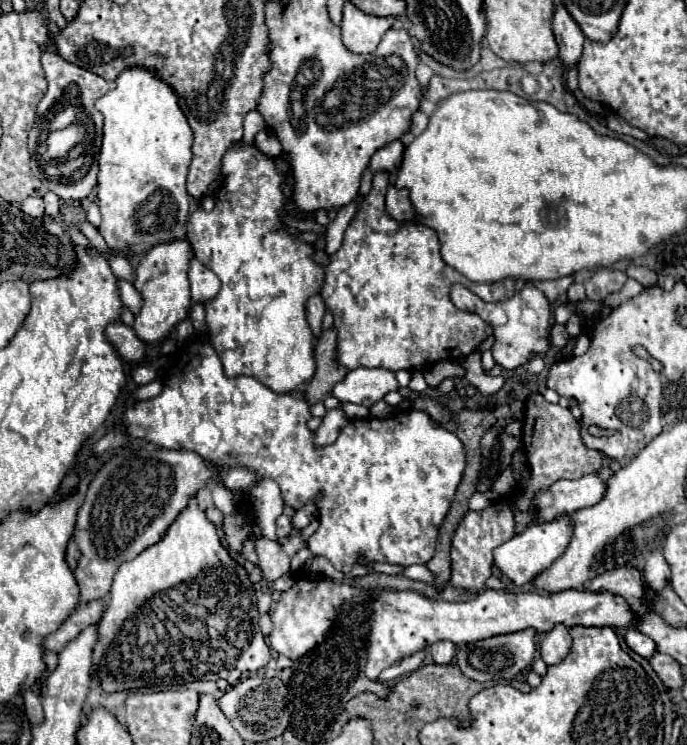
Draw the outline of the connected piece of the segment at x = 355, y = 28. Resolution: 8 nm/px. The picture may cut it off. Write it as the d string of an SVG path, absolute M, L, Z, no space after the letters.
M345 1L341 37L349 51L353 53L373 53L383 37L383 33L393 25L397 17L375 17L357 9L351 1Z

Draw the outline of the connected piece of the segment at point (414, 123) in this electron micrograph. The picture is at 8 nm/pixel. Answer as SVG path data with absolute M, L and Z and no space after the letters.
M415 111L415 115L411 117L411 133L413 135L419 135L425 127L427 127L427 123L429 123L429 119L427 119L427 115L425 113L421 113L421 111Z

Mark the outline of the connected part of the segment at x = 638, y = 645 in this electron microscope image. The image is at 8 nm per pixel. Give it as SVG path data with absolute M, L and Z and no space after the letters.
M629 629L625 633L625 643L629 645L629 649L639 653L641 657L651 657L653 651L655 651L655 641L651 637L639 633L637 629Z

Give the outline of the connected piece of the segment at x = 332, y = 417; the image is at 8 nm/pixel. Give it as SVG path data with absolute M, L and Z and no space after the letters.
M331 409L331 411L327 411L327 415L323 417L321 427L315 431L315 447L327 447L327 445L331 445L339 437L339 433L347 425L347 421L349 419L345 417L343 409Z

